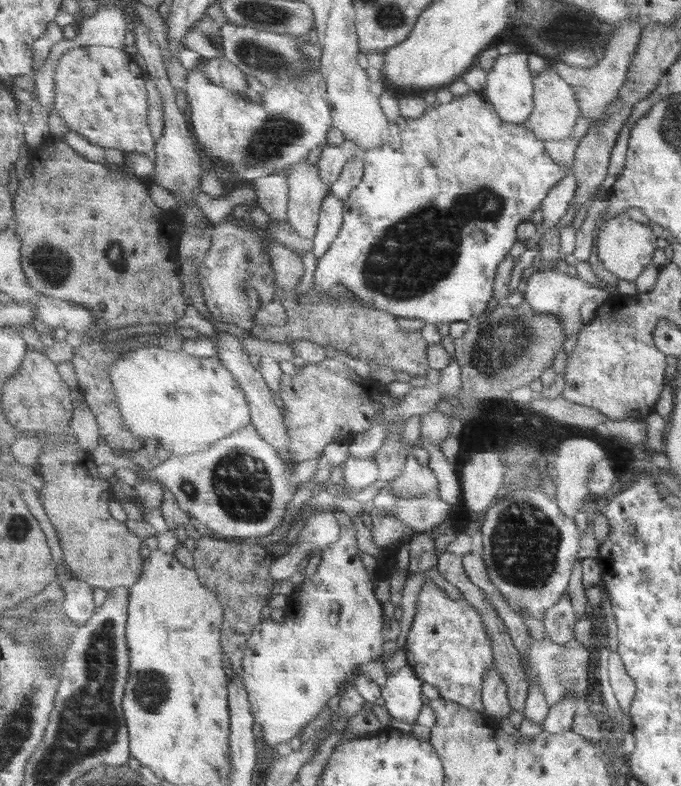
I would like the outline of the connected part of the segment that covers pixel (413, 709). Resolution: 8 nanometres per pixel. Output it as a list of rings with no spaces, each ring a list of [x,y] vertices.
[[[407,664],[398,669],[389,678],[386,688],[383,688],[383,697],[387,700],[386,707],[391,716],[408,723],[418,723],[424,705],[424,680]]]

